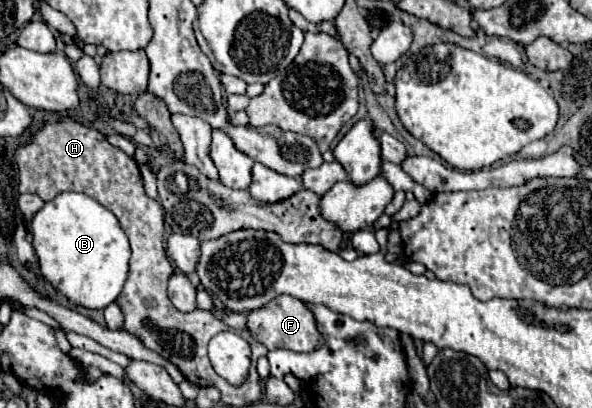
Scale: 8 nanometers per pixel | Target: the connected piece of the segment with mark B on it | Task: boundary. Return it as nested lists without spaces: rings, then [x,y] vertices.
[[[63,192],[35,214],[31,232],[43,278],[73,304],[95,310],[117,300],[127,280],[131,248],[113,212],[85,194]]]

